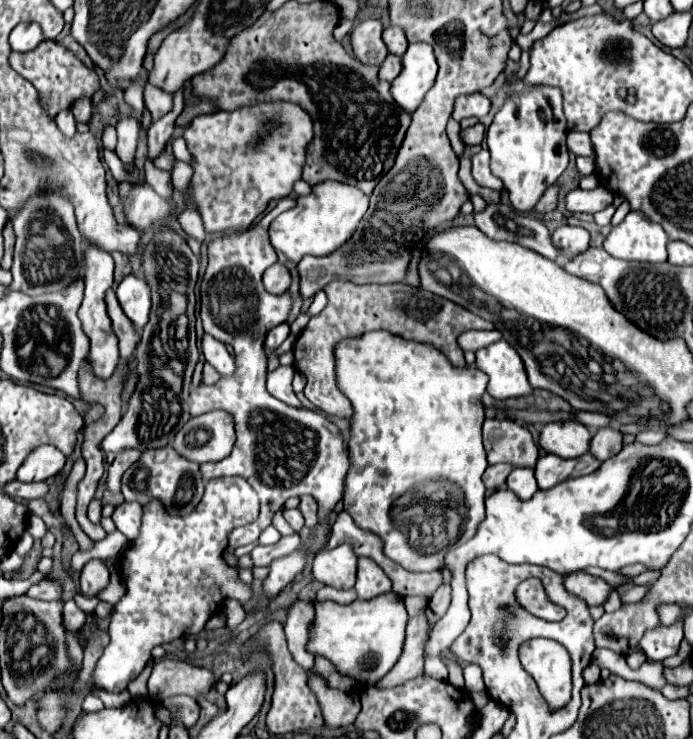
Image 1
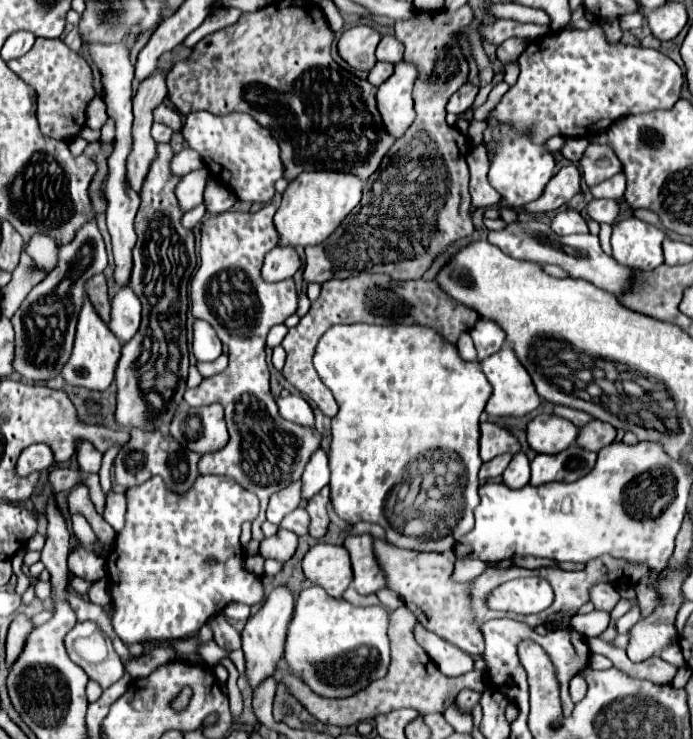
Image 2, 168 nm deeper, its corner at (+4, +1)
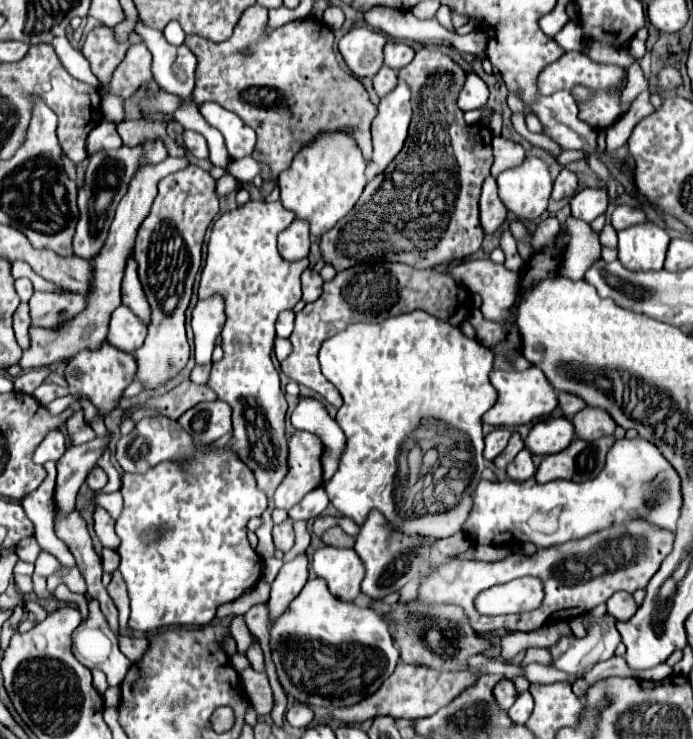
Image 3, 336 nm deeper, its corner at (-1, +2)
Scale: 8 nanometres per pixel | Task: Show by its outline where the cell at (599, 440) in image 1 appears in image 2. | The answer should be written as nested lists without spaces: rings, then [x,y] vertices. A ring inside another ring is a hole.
[[[594,419],[594,421],[590,421],[588,425],[584,425],[584,427],[580,429],[580,435],[578,435],[576,443],[578,443],[582,449],[586,449],[586,451],[598,453],[600,449],[608,447],[608,445],[614,441],[614,437],[616,437],[616,429],[614,429],[612,425]]]

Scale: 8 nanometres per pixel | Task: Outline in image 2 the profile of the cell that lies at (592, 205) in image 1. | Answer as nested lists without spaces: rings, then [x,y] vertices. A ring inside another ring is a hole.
[[[592,199],[592,201],[586,205],[586,211],[588,211],[588,215],[590,215],[594,221],[612,225],[612,221],[614,221],[616,215],[618,215],[618,203],[616,203],[616,201],[610,201],[610,199]]]

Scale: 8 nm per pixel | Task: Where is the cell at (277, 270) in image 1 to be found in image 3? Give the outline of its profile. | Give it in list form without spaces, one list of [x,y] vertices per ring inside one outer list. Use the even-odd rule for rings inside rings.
[[[295,218],[281,234],[279,234],[279,252],[287,260],[307,258],[309,254],[309,222]]]

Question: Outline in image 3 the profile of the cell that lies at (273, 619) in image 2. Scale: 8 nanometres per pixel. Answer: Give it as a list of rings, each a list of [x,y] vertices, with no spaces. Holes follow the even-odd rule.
[[[299,554],[283,564],[277,578],[271,582],[271,600],[267,602],[271,620],[287,610],[289,602],[303,590],[307,576],[309,576],[307,554]]]

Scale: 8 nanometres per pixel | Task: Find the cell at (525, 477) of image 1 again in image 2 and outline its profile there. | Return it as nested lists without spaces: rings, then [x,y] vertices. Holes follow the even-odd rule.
[[[524,453],[516,455],[510,461],[510,467],[504,471],[502,481],[510,487],[510,489],[522,489],[524,485],[528,485],[530,481],[530,461]]]

